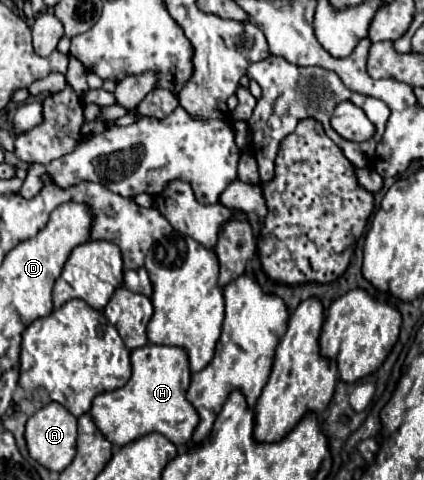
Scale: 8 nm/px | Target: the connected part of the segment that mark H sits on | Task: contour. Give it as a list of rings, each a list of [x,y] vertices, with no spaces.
[[[148,343],[132,351],[132,377],[130,381],[110,393],[100,393],[92,401],[90,415],[98,429],[112,445],[126,445],[148,433],[166,435],[176,447],[186,445],[200,421],[198,411],[186,399],[190,385],[190,363],[182,347]]]

